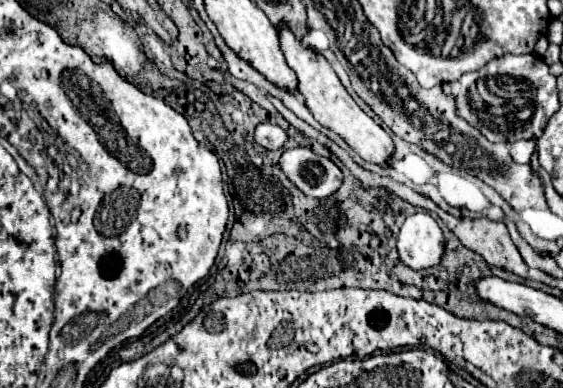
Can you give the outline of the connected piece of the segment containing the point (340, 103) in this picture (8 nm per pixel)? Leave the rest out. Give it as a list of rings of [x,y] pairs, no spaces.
[[[284,26],[280,28],[278,34],[280,34],[280,44],[282,44],[282,52],[286,56],[286,62],[288,62],[288,66],[298,76],[298,90],[304,96],[306,106],[312,112],[312,116],[322,126],[326,126],[328,130],[332,130],[340,138],[344,138],[344,142],[356,154],[360,154],[366,162],[388,166],[388,160],[394,154],[394,142],[392,142],[390,134],[386,130],[382,130],[382,126],[378,126],[370,116],[366,116],[362,112],[362,108],[350,98],[350,94],[342,86],[342,82],[338,80],[334,68],[330,66],[330,62],[324,56],[316,54],[310,48],[304,48],[300,44],[300,40],[288,28],[284,28]]]

